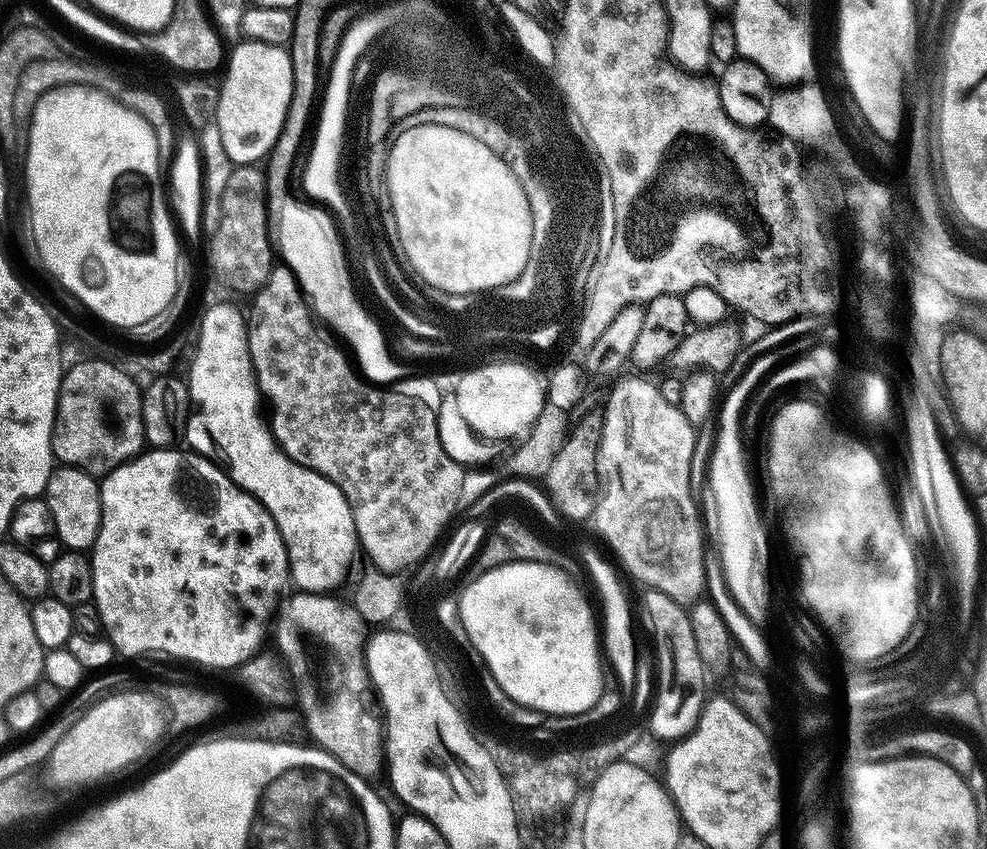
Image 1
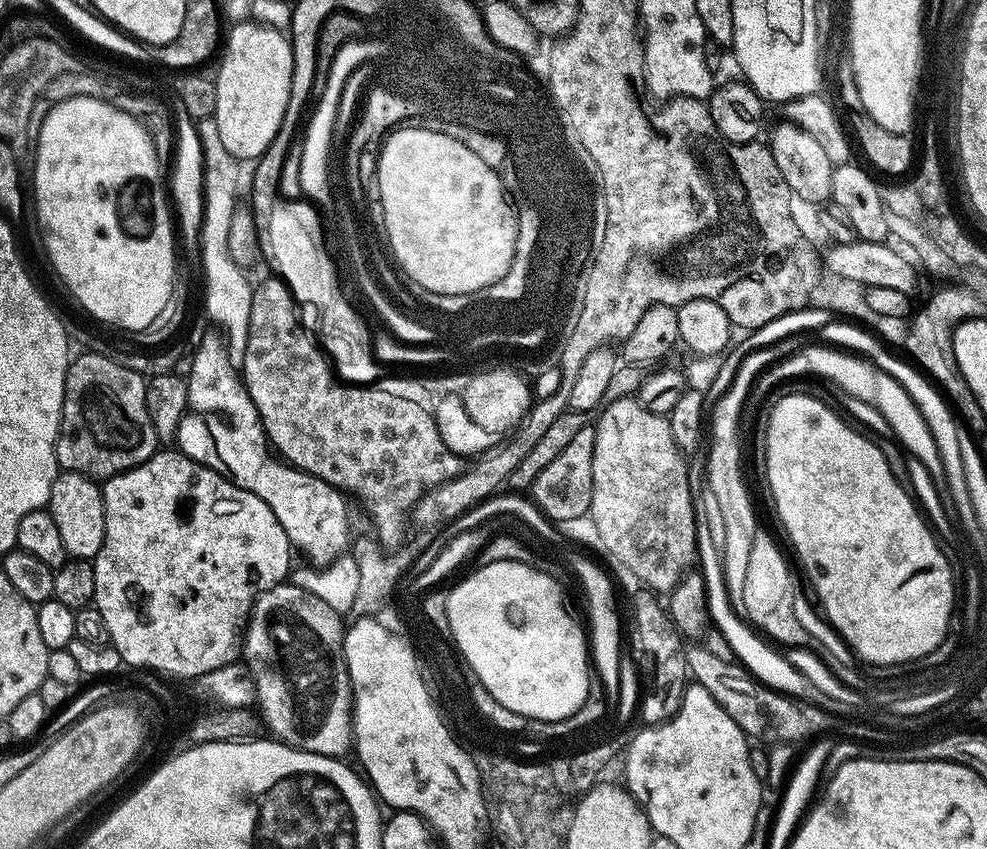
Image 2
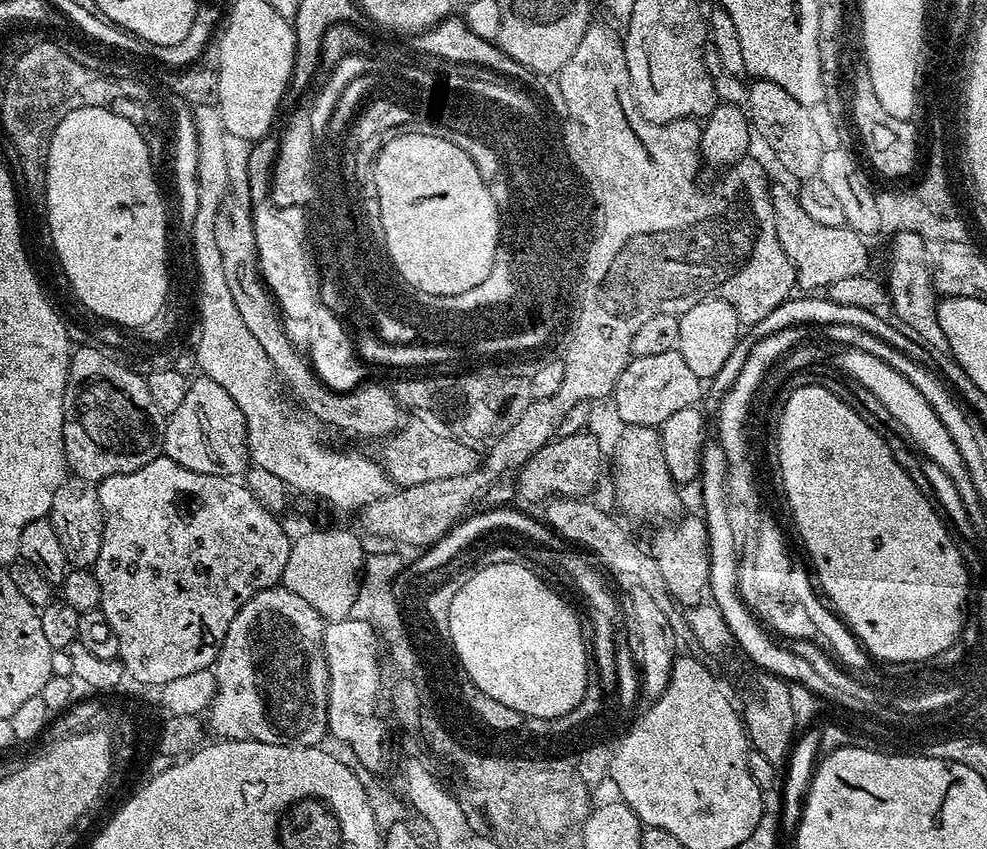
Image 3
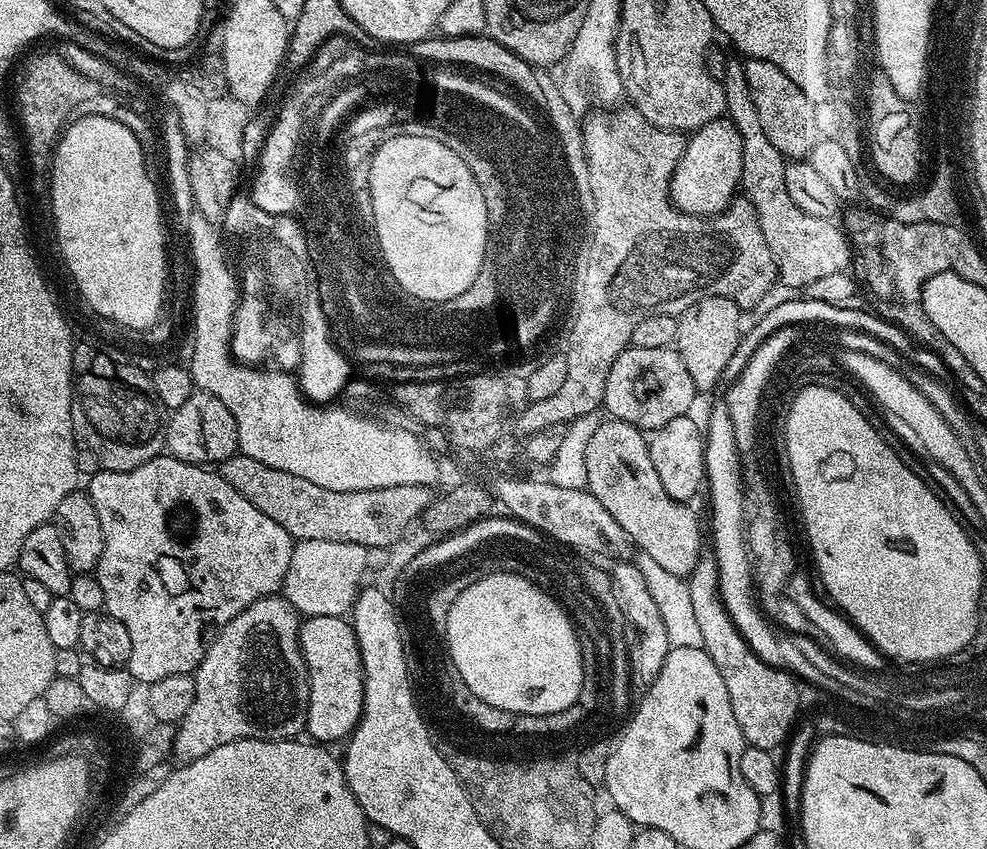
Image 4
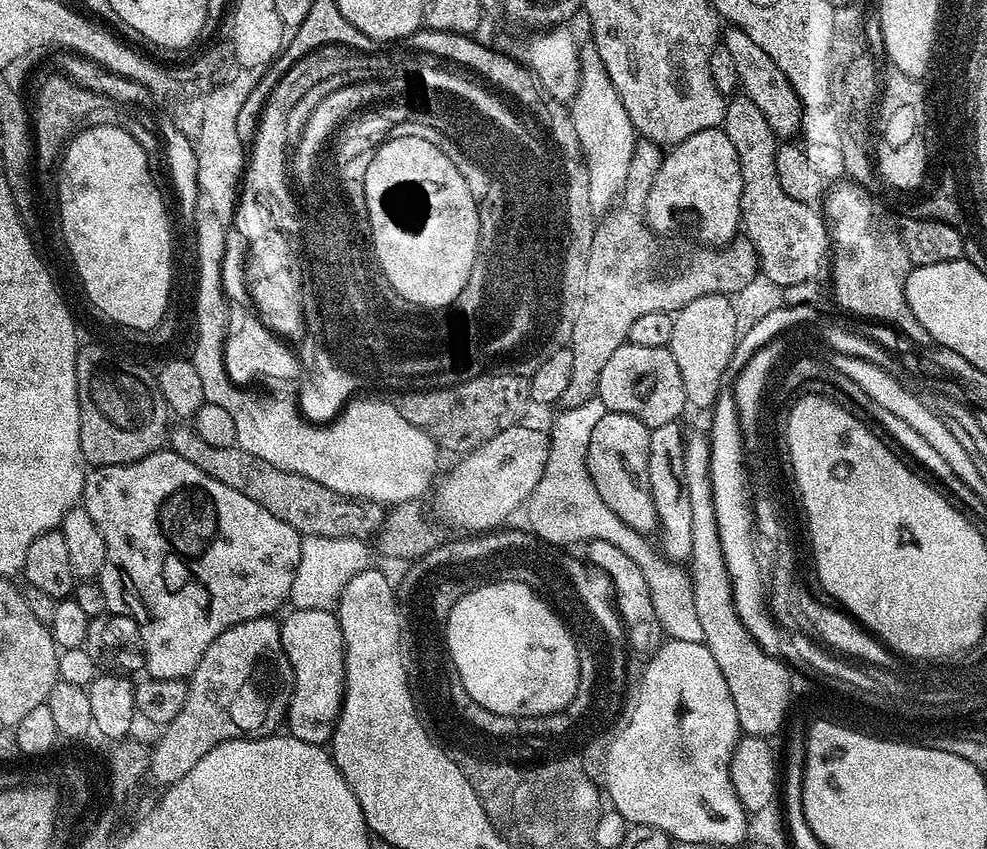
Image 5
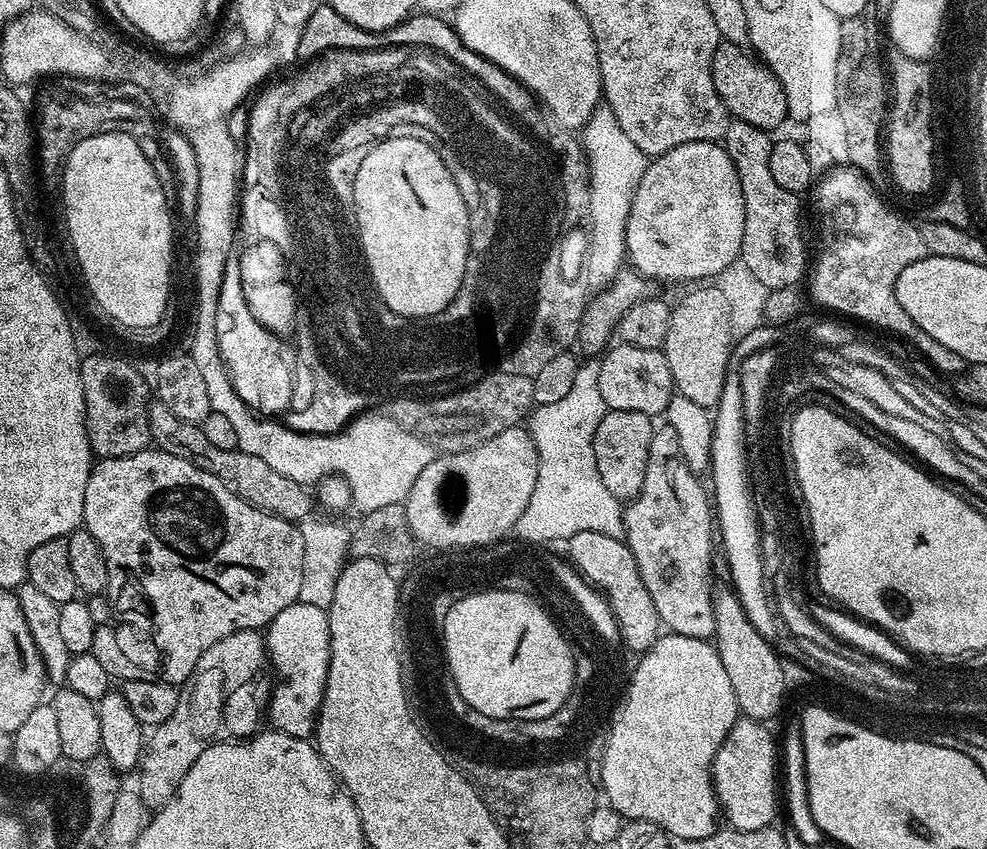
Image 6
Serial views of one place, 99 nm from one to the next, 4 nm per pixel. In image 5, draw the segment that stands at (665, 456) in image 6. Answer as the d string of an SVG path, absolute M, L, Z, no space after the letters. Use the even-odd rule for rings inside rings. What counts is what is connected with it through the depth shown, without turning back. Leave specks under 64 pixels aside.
M679 423L651 429L650 488L658 521L658 548L665 560L684 562L691 554L690 498L683 478L684 435Z

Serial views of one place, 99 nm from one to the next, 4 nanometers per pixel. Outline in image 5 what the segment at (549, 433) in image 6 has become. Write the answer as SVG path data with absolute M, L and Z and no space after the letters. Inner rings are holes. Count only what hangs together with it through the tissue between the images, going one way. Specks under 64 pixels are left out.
M582 406L582 416L567 416L563 410L556 412L556 421L550 425L549 462L536 491L529 496L526 503L527 527L533 536L551 546L576 544L579 540L601 540L618 546L618 550L627 554L646 577L646 586L650 586L650 599L654 602L654 610L658 614L658 622L665 637L678 642L703 644L703 632L694 607L694 590L689 569L665 560L657 545L653 541L651 544L648 541L651 539L645 533L626 526L626 522L622 522L622 518L618 518L618 514L614 514L614 510L610 510L610 506L606 506L606 502L598 498L598 490L594 490L594 482L586 466L586 450L590 446L590 433L604 417L598 410L601 407Z

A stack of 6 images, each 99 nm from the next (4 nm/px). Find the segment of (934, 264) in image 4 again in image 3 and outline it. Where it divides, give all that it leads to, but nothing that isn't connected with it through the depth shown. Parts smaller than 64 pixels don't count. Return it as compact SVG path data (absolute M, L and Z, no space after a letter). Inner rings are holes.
M898 233L891 237L890 242L892 242L892 245L888 248L888 276L886 275L886 283L888 293L892 295L892 305L896 311L896 320L901 325L909 324L909 326L904 326L911 329L913 333L916 331L930 347L941 348L941 350L947 349L946 334L942 334L942 326L938 322L938 314L936 313L938 293L933 288L934 268L926 256L926 240L918 233Z

